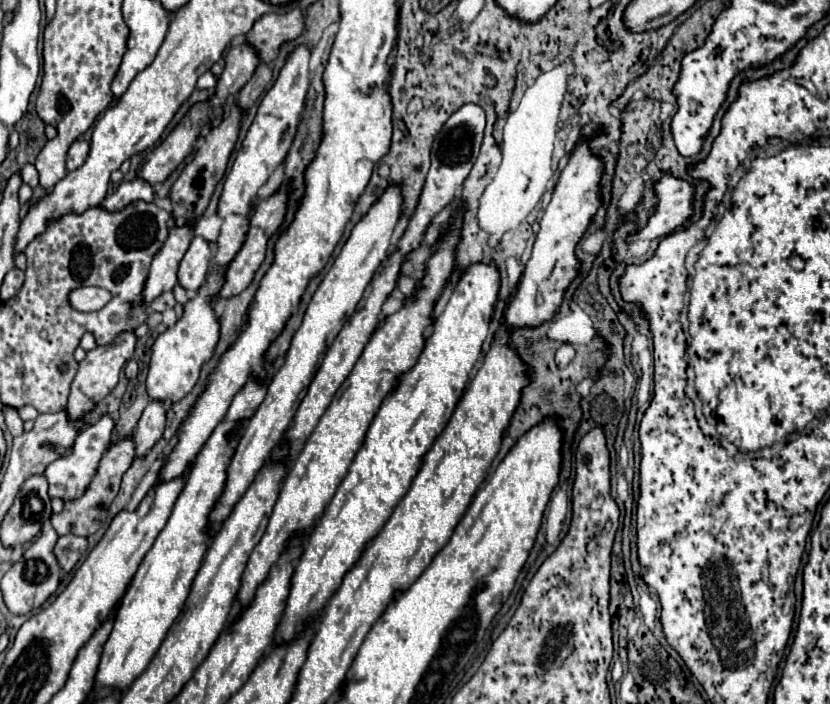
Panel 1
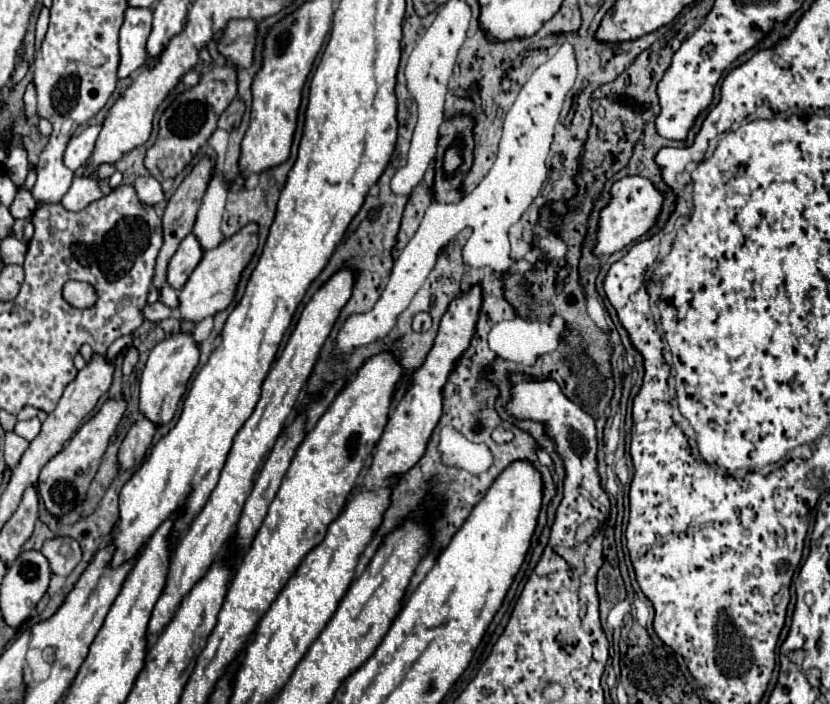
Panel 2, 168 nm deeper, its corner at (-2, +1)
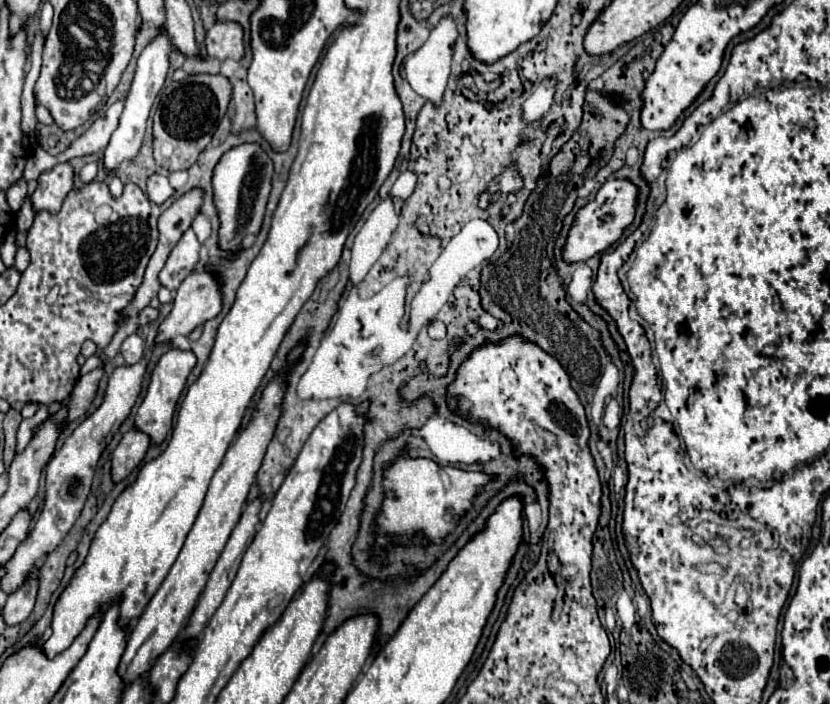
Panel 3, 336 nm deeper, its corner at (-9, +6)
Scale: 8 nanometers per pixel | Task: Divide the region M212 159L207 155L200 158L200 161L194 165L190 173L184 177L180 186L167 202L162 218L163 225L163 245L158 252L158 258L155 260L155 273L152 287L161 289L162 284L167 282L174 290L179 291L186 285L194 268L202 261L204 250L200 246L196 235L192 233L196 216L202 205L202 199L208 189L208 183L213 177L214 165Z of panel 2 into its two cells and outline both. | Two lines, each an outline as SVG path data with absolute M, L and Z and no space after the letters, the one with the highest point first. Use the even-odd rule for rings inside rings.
M207 155L200 158L200 161L194 165L190 173L184 177L180 186L177 187L175 193L170 197L167 202L165 211L162 218L163 225L163 245L158 252L158 258L155 260L155 273L153 278L152 287L157 287L161 289L162 284L167 282L167 268L168 262L174 256L174 252L178 250L179 243L192 233L194 224L196 221L196 216L202 205L202 199L208 189L208 183L213 177L214 165L212 159L208 158Z
M190 233L182 242L179 243L178 250L168 262L167 283L174 290L179 291L186 285L187 279L190 278L194 268L202 261L204 250L200 246L196 235Z

